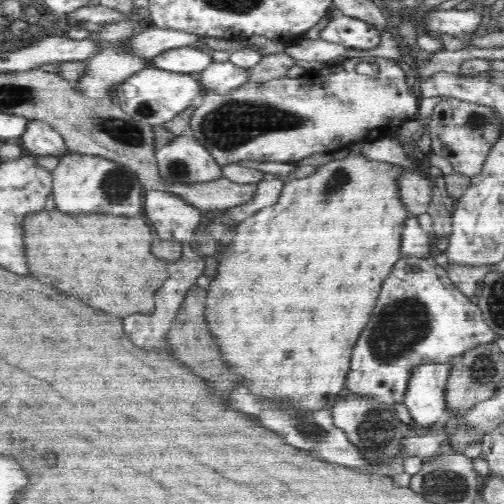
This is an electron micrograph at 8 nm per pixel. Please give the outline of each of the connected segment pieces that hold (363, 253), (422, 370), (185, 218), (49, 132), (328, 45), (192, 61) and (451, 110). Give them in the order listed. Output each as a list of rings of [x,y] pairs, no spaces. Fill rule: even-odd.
[[[350,152],[345,158],[334,159],[324,164],[306,178],[291,178],[282,189],[274,206],[268,206],[248,216],[236,226],[234,230],[234,242],[230,250],[226,250],[219,256],[217,275],[210,282],[210,288],[206,292],[206,306],[204,316],[208,318],[210,332],[218,338],[218,344],[222,348],[224,358],[234,368],[236,374],[244,376],[248,382],[248,388],[256,396],[266,396],[270,400],[284,400],[278,404],[289,404],[296,409],[319,411],[331,409],[335,402],[340,399],[339,392],[346,386],[347,374],[351,368],[352,348],[364,330],[364,326],[370,320],[370,314],[376,306],[380,286],[384,278],[390,274],[394,264],[402,258],[400,242],[402,242],[402,230],[404,222],[408,220],[408,209],[404,201],[400,199],[398,191],[398,176],[401,168],[386,162],[370,161],[362,155]]]
[[[455,360],[450,364],[428,362],[412,370],[404,403],[409,409],[412,423],[431,426],[447,412],[446,386]]]
[[[148,190],[144,196],[144,210],[142,215],[151,222],[160,239],[186,242],[189,246],[194,247],[194,230],[198,228],[203,212],[199,208],[188,204],[181,196]]]
[[[31,120],[26,126],[26,132],[22,133],[20,137],[24,148],[28,148],[34,156],[61,158],[68,153],[64,137],[44,121]]]
[[[320,38],[316,40],[301,39],[295,44],[286,46],[285,53],[296,60],[316,60],[328,64],[328,60],[344,56],[346,47]]]
[[[182,46],[172,50],[164,50],[156,58],[152,58],[152,66],[176,73],[197,75],[213,61],[211,55],[201,47]]]
[[[442,96],[442,102],[433,110],[428,129],[432,152],[446,158],[456,173],[469,177],[476,176],[482,170],[490,149],[503,134],[496,109],[452,96]]]

